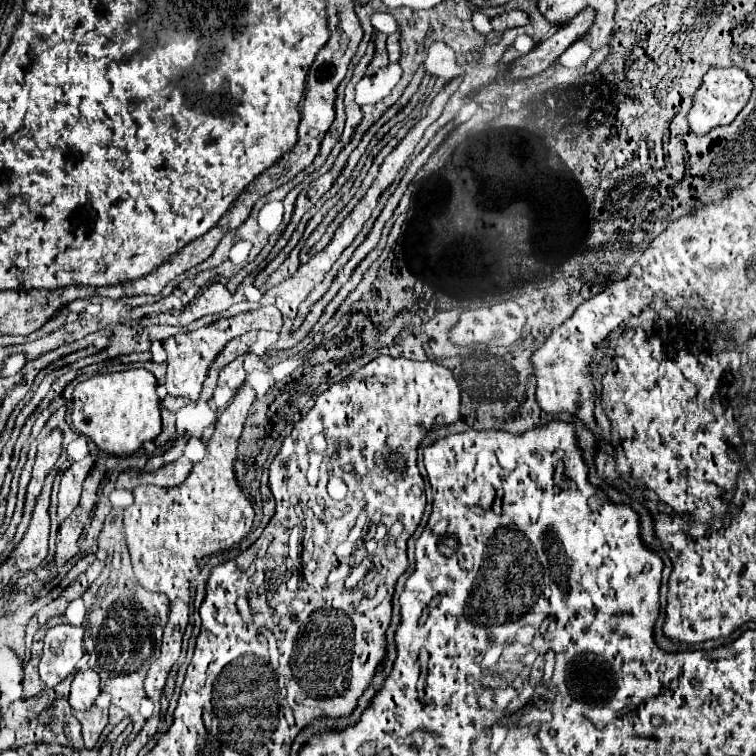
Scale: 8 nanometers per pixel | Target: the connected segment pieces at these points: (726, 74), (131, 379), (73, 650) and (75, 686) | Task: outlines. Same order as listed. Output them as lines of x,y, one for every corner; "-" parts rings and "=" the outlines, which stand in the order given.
711,67
703,77
701,87
693,95
693,105
687,113
689,127
695,133
707,133
707,129
731,123
737,117
737,113
743,109
743,105
749,101
751,89
753,89
753,83
751,83
745,69
739,69
739,67
725,67
725,69
=
127,369
119,373
95,375
81,381
73,391
73,409
71,423
77,433
89,437
99,449
111,455
133,455
145,441
155,439
161,433
161,415
159,415
159,397
155,393
157,379
147,369
=
59,625
47,631
39,675
47,687
55,687
75,671
83,655
83,627
=
93,669
77,671
71,683
71,695
69,695
71,707
85,711
95,703
97,695
99,695
99,675

